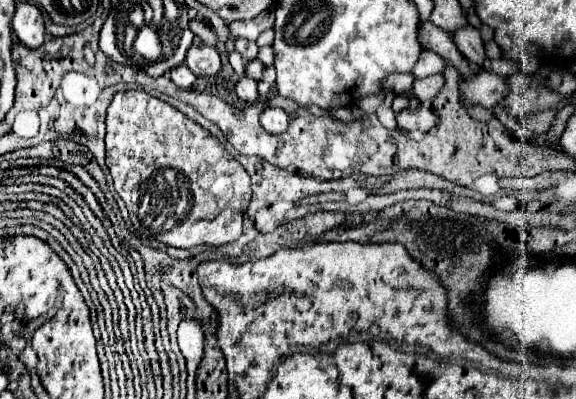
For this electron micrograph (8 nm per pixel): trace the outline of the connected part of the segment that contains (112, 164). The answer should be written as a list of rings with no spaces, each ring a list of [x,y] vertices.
[[[144,90],[114,94],[106,110],[106,166],[112,174],[116,192],[128,206],[134,232],[144,244],[162,242],[176,248],[198,244],[220,246],[234,242],[242,234],[242,218],[250,202],[248,172],[230,156],[216,136],[164,100],[150,96]]]

